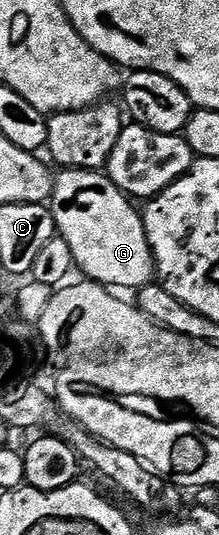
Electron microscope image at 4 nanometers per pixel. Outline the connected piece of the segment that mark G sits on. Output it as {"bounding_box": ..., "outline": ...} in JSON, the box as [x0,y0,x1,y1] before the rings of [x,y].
{"bounding_box":[51,170,155,289],"outline":[[[62,170],[53,180],[53,197],[51,210],[53,220],[57,226],[57,235],[71,247],[73,262],[76,270],[82,271],[86,280],[100,283],[103,287],[118,289],[117,287],[133,287],[140,289],[148,283],[154,282],[155,268],[151,245],[147,241],[145,220],[142,212],[137,211],[134,200],[123,194],[119,188],[109,180],[108,174],[101,171],[71,171]]]}

